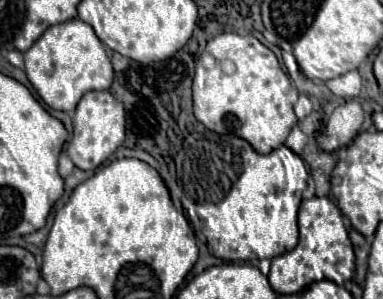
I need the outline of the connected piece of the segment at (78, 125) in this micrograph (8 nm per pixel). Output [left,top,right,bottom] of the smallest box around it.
[65,90,125,170]

